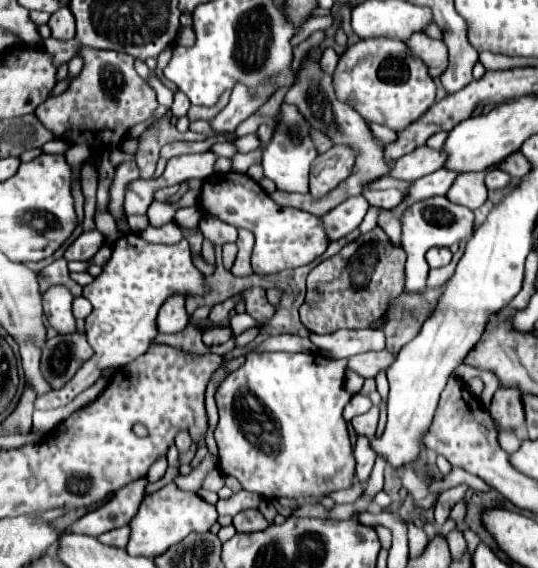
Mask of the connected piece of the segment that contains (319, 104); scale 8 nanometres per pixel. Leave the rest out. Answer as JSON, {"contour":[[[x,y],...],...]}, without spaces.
{"contour":[[[306,57],[302,67],[298,69],[298,81],[288,89],[288,93],[284,95],[282,103],[292,103],[298,107],[298,111],[304,115],[304,119],[310,123],[312,129],[322,131],[334,145],[348,145],[356,151],[356,163],[352,169],[352,175],[348,175],[348,179],[344,179],[334,191],[330,191],[326,197],[322,199],[312,199],[310,195],[300,195],[300,193],[284,193],[284,191],[274,191],[270,197],[278,203],[278,205],[286,205],[286,207],[296,207],[296,209],[304,209],[312,215],[324,215],[326,211],[334,209],[336,205],[340,205],[344,199],[352,197],[352,195],[360,195],[364,191],[366,185],[374,183],[376,179],[388,175],[390,171],[390,163],[384,159],[384,147],[376,141],[376,137],[372,135],[368,123],[348,105],[340,103],[336,99],[334,87],[332,87],[332,75],[322,73],[320,65],[312,61],[312,57]]]}

